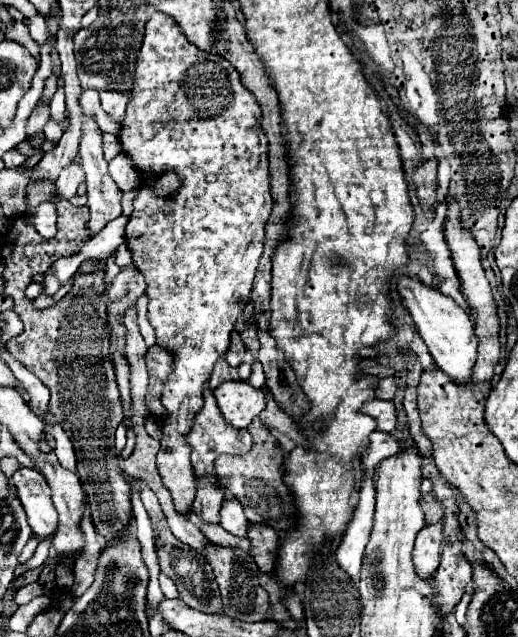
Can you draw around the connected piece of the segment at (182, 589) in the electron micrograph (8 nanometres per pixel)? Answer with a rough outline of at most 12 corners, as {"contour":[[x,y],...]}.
{"contour":[[155,530],[161,572],[193,610],[223,614],[211,566],[171,534]]}

